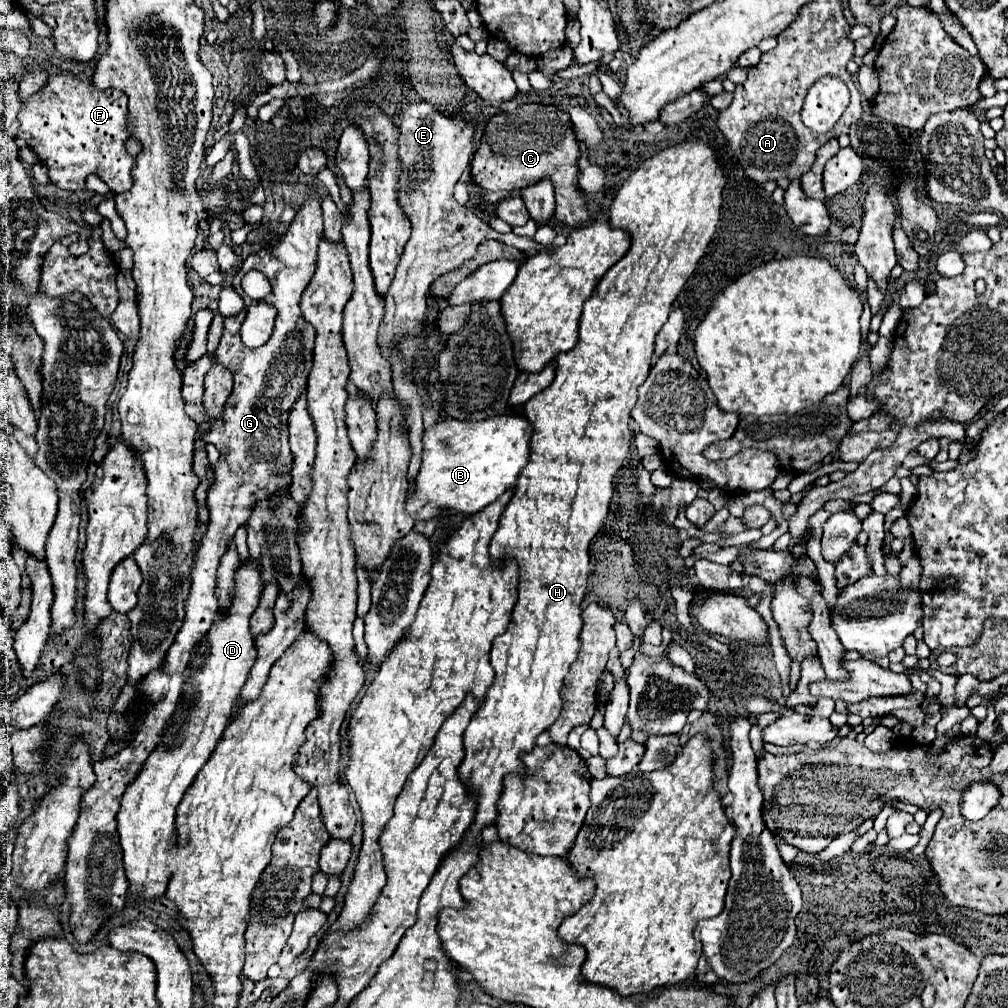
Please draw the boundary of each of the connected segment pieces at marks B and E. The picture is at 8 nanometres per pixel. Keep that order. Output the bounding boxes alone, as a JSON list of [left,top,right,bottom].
[[406,414,534,520],[378,98,554,360]]

